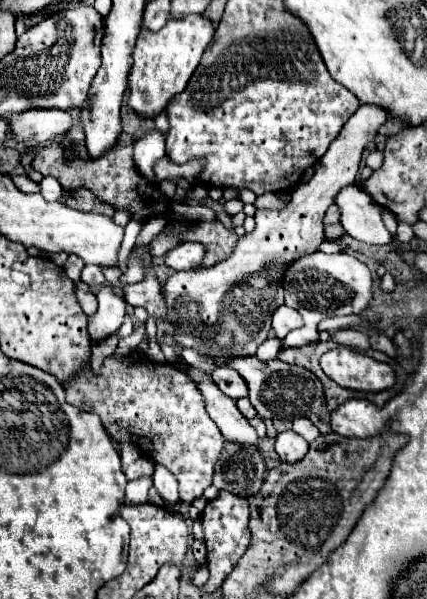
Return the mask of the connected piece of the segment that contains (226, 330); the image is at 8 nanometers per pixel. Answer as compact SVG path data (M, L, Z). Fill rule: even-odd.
M363 103L349 117L349 121L343 125L339 137L331 143L327 153L317 161L315 175L311 177L311 181L299 185L293 191L293 197L287 203L287 207L259 209L255 213L255 217L257 217L255 229L251 233L239 237L235 249L231 251L231 255L227 259L223 259L211 267L197 267L191 271L179 271L167 279L167 283L163 287L163 297L167 303L167 317L169 317L169 323L175 327L175 341L181 349L191 347L199 355L209 357L217 367L225 365L233 357L255 355L257 347L267 339L267 333L271 329L271 315L275 313L275 309L279 305L283 305L283 269L287 269L287 265L291 265L291 261L297 261L299 257L315 253L317 247L325 241L325 235L323 235L325 211L331 203L335 203L335 197L343 187L355 183L361 153L363 153L365 145L371 143L379 135L379 127L385 125L387 117L389 115L383 107ZM251 279L271 279L271 283L267 283L265 287L255 287L249 283Z

